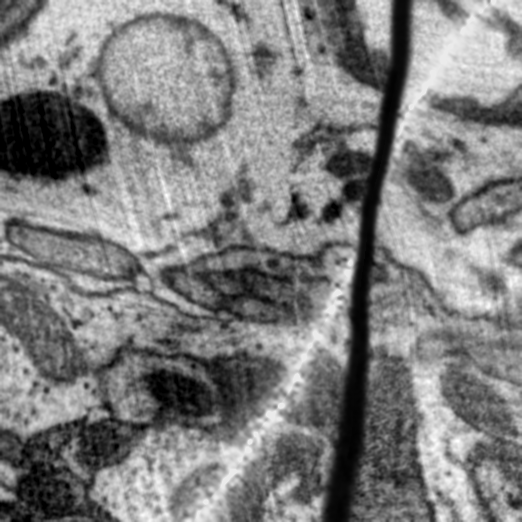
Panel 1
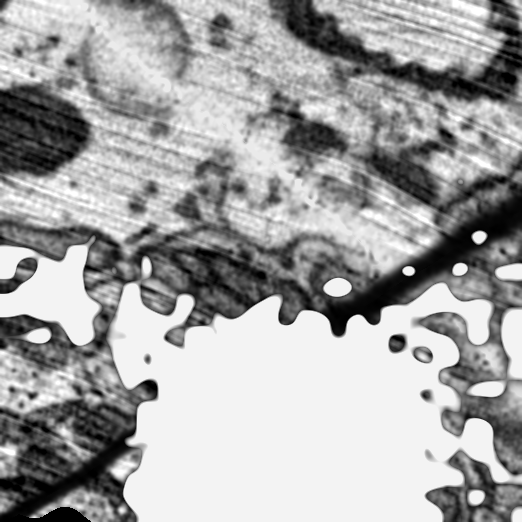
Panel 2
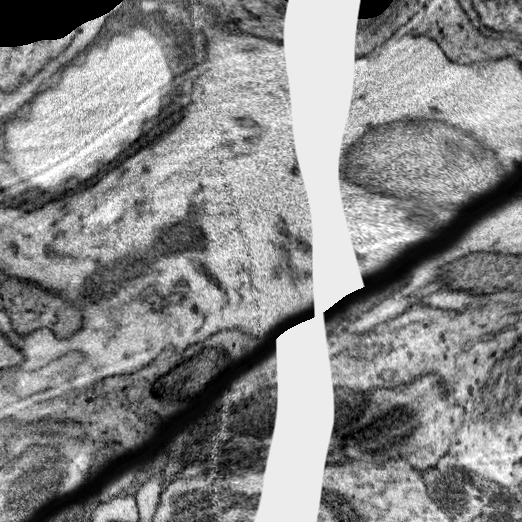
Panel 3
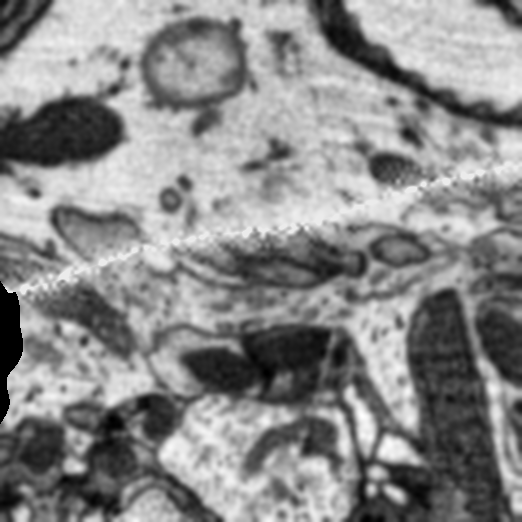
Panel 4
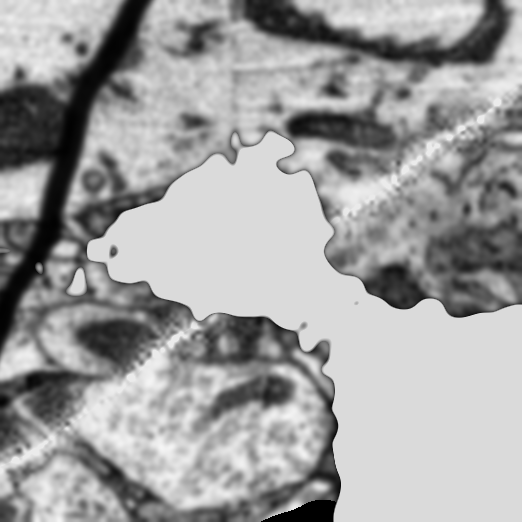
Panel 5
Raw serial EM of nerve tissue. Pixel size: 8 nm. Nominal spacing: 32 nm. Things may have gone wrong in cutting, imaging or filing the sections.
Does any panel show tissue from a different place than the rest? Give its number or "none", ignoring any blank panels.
none

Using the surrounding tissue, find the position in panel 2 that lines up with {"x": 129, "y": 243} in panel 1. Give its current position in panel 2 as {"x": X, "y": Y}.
{"x": 114, "y": 231}

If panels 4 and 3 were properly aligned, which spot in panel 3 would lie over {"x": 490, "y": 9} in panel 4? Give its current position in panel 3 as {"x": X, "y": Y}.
{"x": 72, "y": 74}

